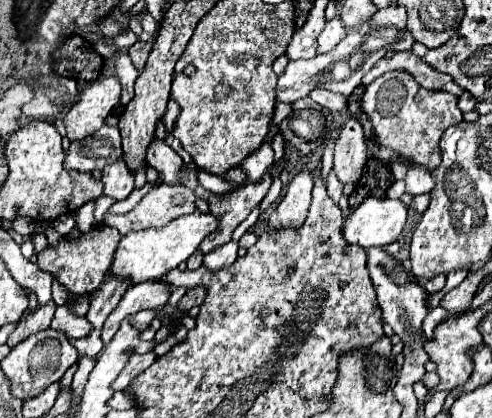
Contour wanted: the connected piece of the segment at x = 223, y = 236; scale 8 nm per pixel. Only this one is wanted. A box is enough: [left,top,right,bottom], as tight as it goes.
[195,166,273,254]

